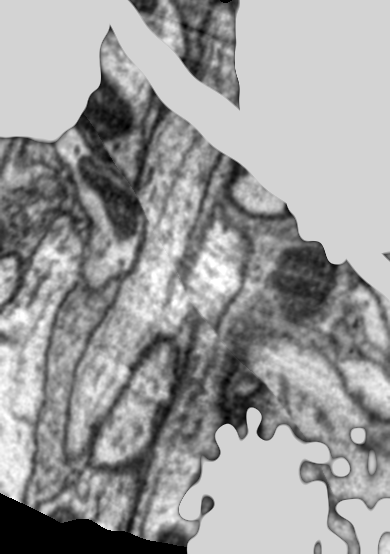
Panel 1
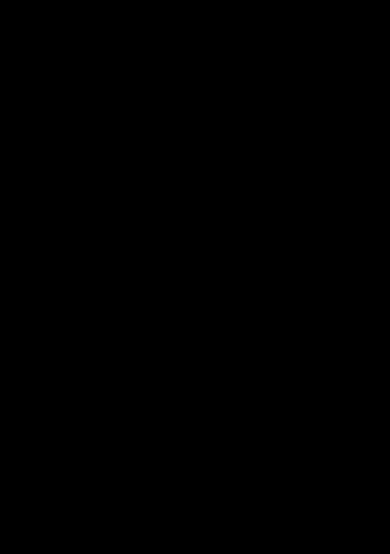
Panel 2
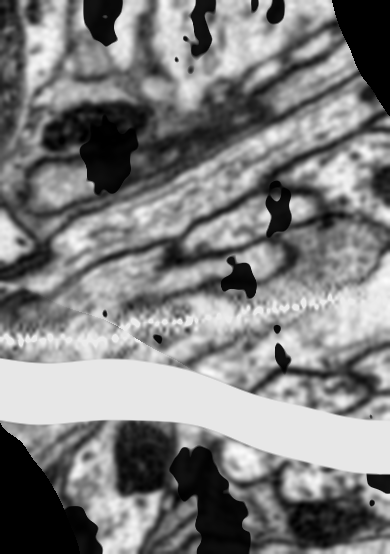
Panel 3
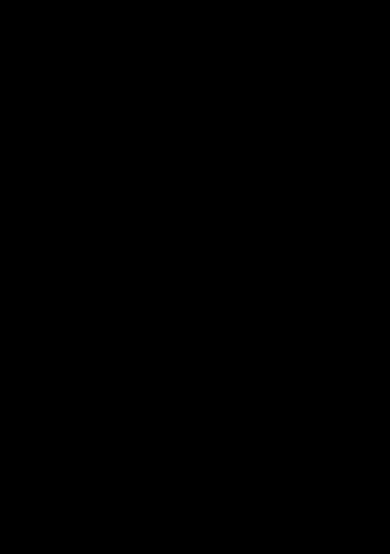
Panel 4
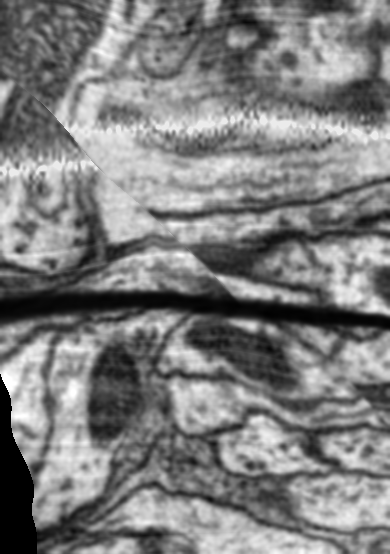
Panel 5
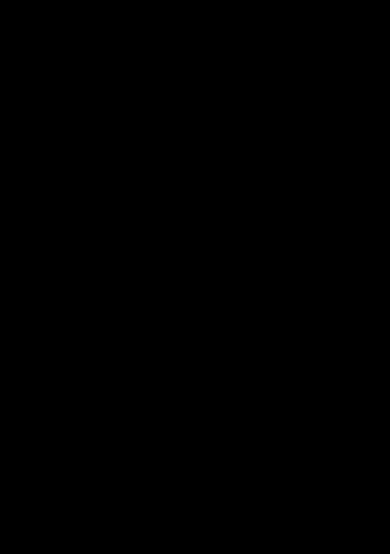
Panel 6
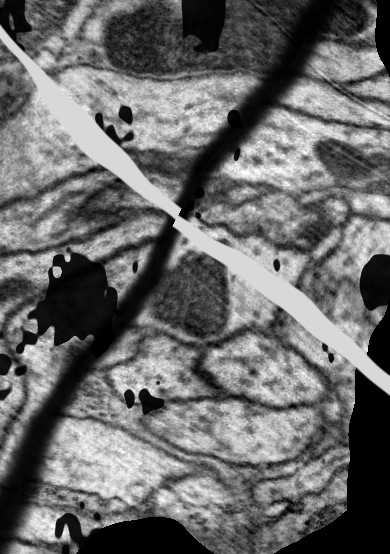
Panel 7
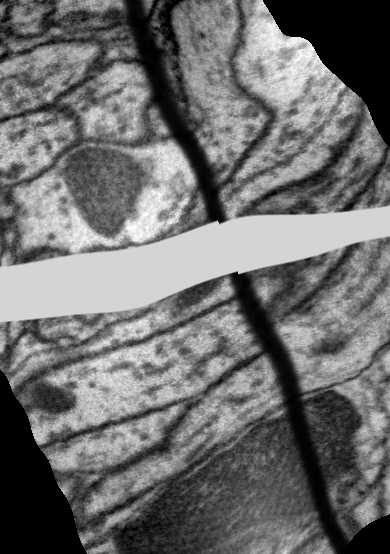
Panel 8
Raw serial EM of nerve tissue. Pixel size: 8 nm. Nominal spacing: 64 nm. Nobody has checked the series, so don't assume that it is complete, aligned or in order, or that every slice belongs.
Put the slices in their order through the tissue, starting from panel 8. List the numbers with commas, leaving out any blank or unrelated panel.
8, 7, 5, 3, 1

